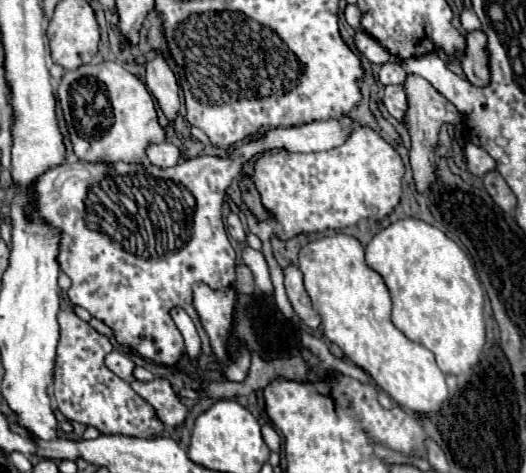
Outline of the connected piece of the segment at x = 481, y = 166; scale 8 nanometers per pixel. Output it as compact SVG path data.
M467 142L465 148L463 148L463 152L465 152L465 160L467 160L467 170L471 174L483 176L483 174L487 174L489 170L495 168L495 160L483 148Z

